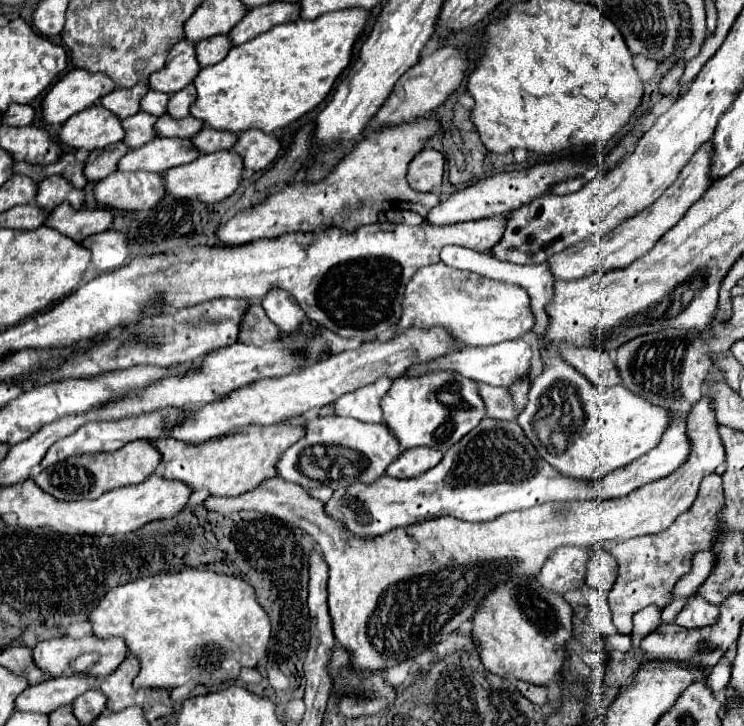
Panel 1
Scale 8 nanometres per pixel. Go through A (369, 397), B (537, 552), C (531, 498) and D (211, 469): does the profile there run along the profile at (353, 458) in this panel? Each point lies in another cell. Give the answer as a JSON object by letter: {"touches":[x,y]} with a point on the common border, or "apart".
{"A":{"touches":[357,419]},"B":{"touches":[291,481]},"C":{"touches":[359,481]},"D":{"touches":[288,446]}}

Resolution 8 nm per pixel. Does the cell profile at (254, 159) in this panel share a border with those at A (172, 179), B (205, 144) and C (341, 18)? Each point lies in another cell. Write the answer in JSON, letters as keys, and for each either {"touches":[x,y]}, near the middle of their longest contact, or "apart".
{"A":{"touches":[240,155]},"B":{"touches":[236,141]},"C":{"touches":[258,129]}}

